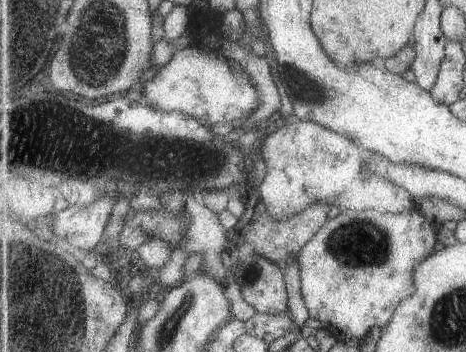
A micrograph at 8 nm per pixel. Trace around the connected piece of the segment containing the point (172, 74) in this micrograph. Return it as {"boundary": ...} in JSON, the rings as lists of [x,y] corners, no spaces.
{"boundary":[[[196,44],[176,51],[169,62],[159,68],[151,80],[145,82],[143,91],[144,102],[147,102],[148,105],[166,112],[187,113],[210,126],[238,119],[250,111],[254,112],[260,105],[258,95],[259,91],[248,73],[243,71],[241,76],[236,77],[228,65],[228,58],[225,58],[218,51],[207,50]]]}

